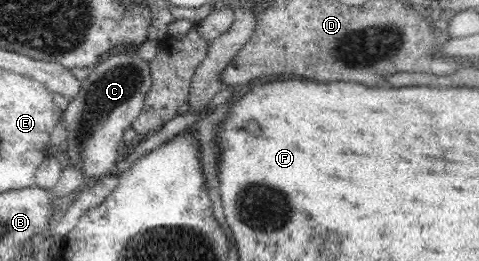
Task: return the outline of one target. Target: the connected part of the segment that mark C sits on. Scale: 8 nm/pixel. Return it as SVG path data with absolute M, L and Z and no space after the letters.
M137 51L109 56L82 81L77 97L64 113L63 127L67 131L68 165L83 169L87 183L92 183L109 170L113 170L120 153L119 144L125 130L141 115L145 98L153 86L150 62L143 60Z

